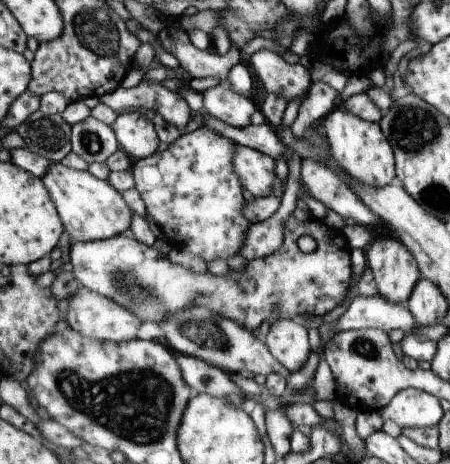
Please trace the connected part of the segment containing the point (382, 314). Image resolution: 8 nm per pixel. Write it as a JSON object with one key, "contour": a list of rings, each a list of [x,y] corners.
{"contour":[[[355,294],[338,312],[336,319],[337,325],[333,331],[335,334],[349,329],[367,328],[379,328],[387,332],[391,329],[399,329],[404,334],[413,334],[413,329],[420,327],[404,304],[393,305],[378,295],[361,297]]]}

